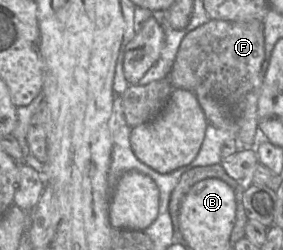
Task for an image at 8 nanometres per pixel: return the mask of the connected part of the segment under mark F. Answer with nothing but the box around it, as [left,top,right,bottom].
[166,20,265,149]

